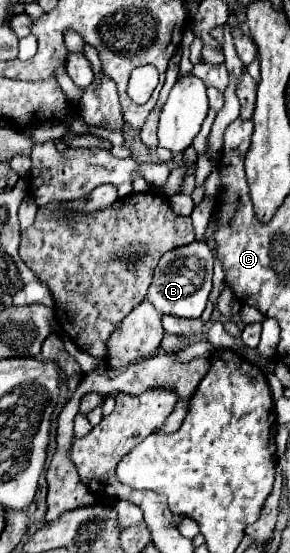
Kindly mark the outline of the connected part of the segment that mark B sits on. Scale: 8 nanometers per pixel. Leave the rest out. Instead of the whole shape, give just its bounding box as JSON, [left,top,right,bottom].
[147,240,213,318]

